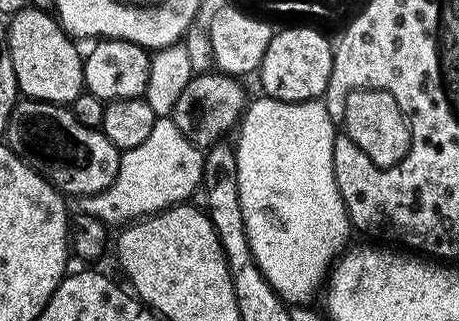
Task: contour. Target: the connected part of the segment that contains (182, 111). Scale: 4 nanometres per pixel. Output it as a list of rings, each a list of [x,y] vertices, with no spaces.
[[[209,70],[194,74],[187,86],[176,100],[172,118],[176,126],[197,148],[209,150],[212,145],[219,143],[223,138],[239,127],[240,121],[248,107],[248,95],[242,89],[241,79],[227,76],[225,72]]]

